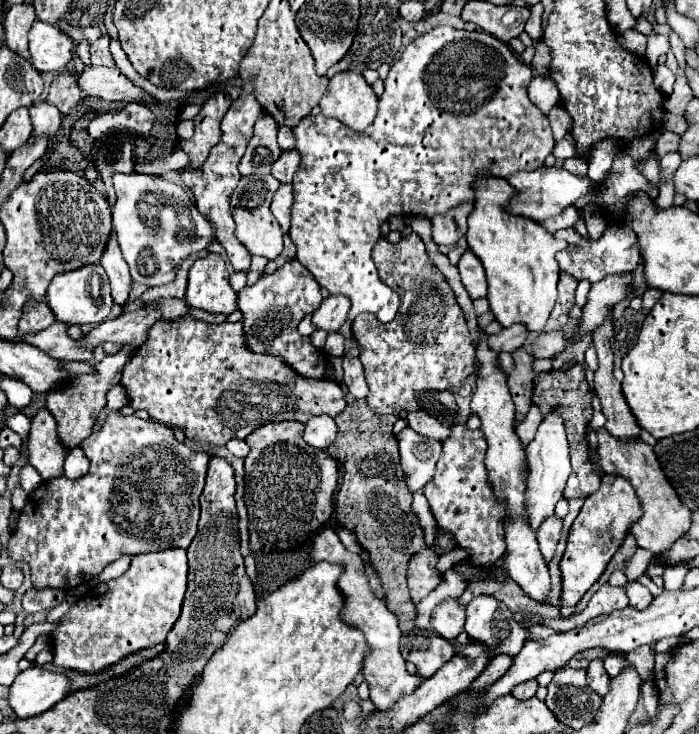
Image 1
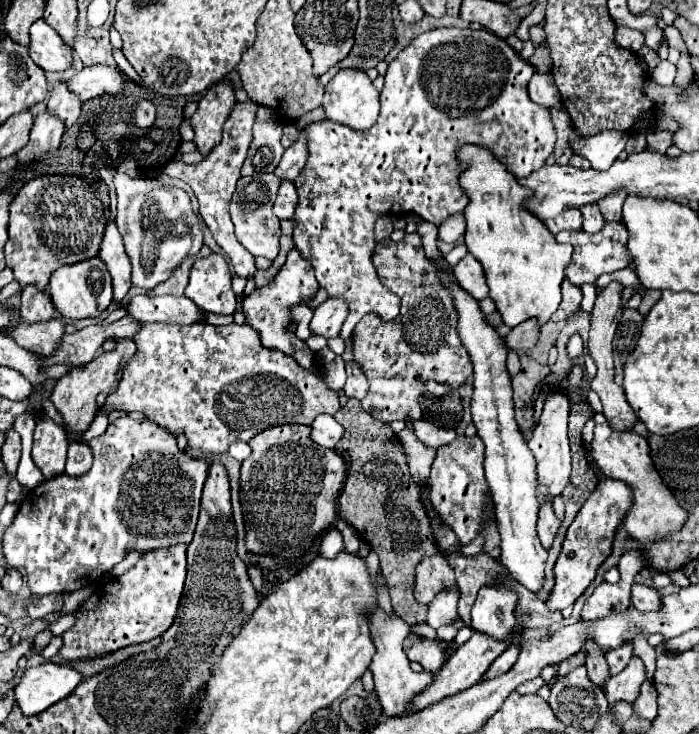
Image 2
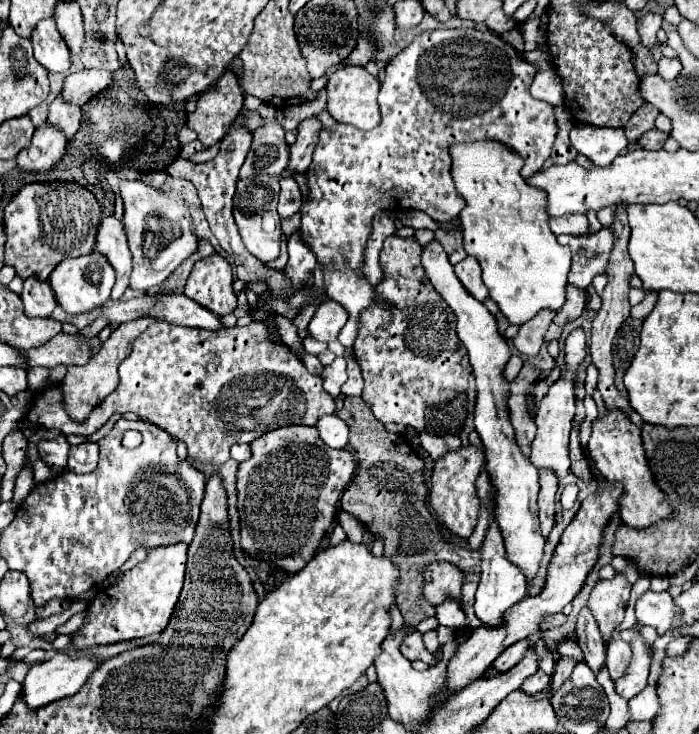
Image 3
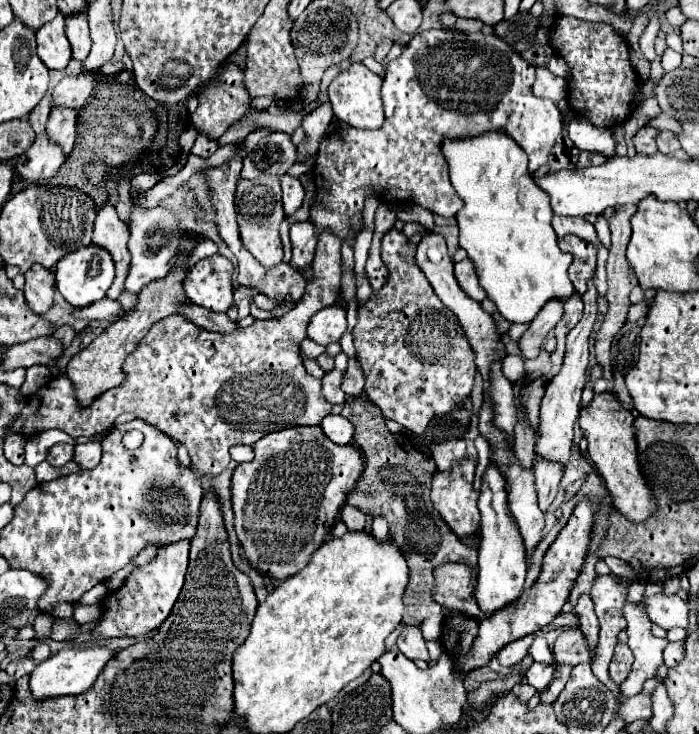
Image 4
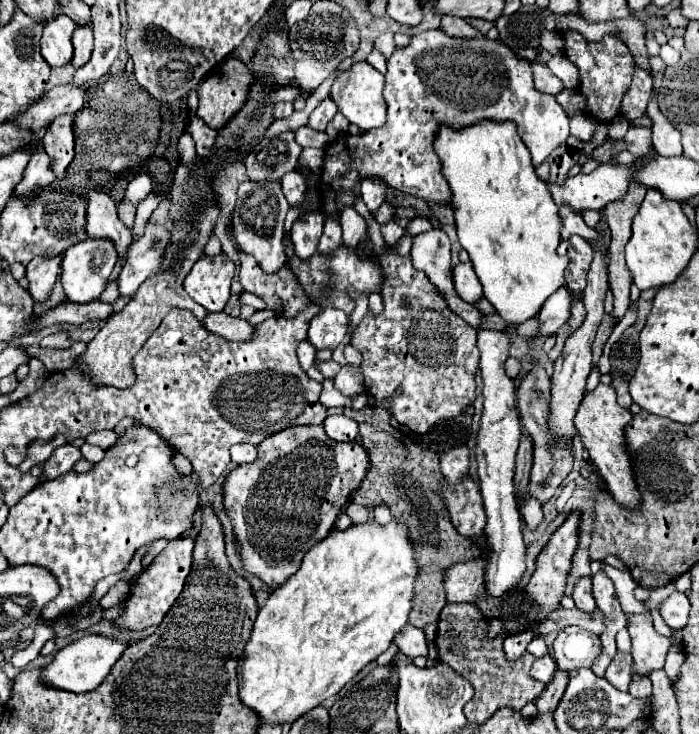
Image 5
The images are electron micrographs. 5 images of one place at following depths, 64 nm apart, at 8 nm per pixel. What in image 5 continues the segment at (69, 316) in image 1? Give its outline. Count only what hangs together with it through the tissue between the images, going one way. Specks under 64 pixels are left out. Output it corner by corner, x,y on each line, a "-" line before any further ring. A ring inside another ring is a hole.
88,238
84,244
76,244
76,246
68,248
68,252
64,252
62,264
60,264
60,280
62,280
66,298
76,304
86,304
86,302
98,300
106,288
108,276
114,270
114,264
116,264
116,250
112,248
110,240

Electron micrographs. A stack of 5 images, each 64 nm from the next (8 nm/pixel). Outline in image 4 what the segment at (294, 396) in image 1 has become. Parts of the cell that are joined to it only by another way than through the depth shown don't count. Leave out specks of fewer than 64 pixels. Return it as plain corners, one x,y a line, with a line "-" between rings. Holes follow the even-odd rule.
324,232
320,236
320,248
316,248
316,256
312,262
312,276
306,282
304,298
290,310
288,314
271,320
256,320
252,326
234,330
228,334
216,334
202,328
188,324
182,316
168,316
156,322
150,332
140,340
136,350
124,362
124,382
118,388
112,388
98,396
88,408
80,408
76,404
74,388
68,376
54,378
46,386
42,386
30,402
26,404
24,412
16,418
10,426
8,434
36,434
50,428
60,428
66,434
80,438
80,436
94,436
108,426
114,424
116,416
124,412
136,414
136,418
158,426
166,432
172,440
184,444
188,448
192,464
198,468
200,474
220,474
230,462
230,446
234,444
254,444
256,440
264,438
270,432
290,426
316,426
320,418
332,412
332,404
322,396
322,382
310,376
298,354
298,346
306,338
306,326
310,318
324,306
336,304
336,288
340,288
342,268
340,268
340,240
336,236
328,236

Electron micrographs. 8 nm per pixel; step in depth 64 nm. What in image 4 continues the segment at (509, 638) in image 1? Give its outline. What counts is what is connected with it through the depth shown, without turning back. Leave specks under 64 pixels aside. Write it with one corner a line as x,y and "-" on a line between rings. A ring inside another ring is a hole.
490,462
484,474
478,508
482,514
482,538
480,538
480,550
478,550
480,572
478,572
478,586
476,586
474,598
478,602
478,608
486,616
492,616
496,610
508,606
522,594
524,578
528,570
528,564
524,564
524,548
520,548
520,536
516,532
516,524
512,524
512,516
508,516
504,476
500,474
494,462

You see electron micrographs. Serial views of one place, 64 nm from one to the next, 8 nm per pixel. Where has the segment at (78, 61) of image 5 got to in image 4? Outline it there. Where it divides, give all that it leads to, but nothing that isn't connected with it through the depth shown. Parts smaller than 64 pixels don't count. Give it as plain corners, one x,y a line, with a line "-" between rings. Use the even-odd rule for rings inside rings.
84,12
64,16
66,22
66,38
72,46
72,58
84,62
90,52
90,36
88,36
88,18

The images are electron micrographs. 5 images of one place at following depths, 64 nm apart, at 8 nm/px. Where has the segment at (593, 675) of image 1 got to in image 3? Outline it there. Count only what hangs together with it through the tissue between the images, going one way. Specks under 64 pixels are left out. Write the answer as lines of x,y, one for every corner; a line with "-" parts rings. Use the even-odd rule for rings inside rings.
584,606
578,614
578,626
576,626
578,638
580,638
580,648
584,652
584,662
590,666
594,674
598,674
604,664
606,664
606,648
598,630
596,620
592,620
592,614

